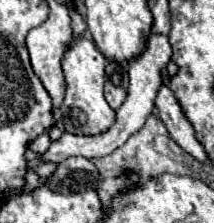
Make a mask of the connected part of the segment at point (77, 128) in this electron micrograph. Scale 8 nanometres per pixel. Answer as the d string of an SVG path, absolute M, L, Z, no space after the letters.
M81 35L81 37L75 37L69 49L63 53L61 65L65 73L65 83L67 83L67 93L59 107L65 131L75 135L95 135L95 133L107 131L115 119L115 111L108 106L104 97L107 59L95 47L93 41Z

